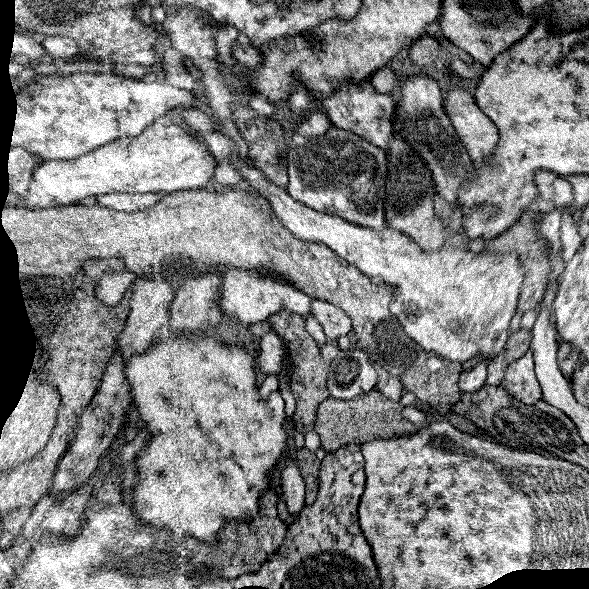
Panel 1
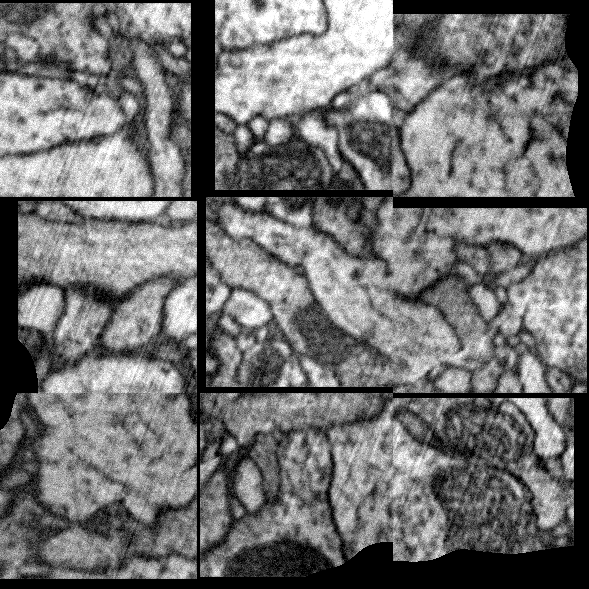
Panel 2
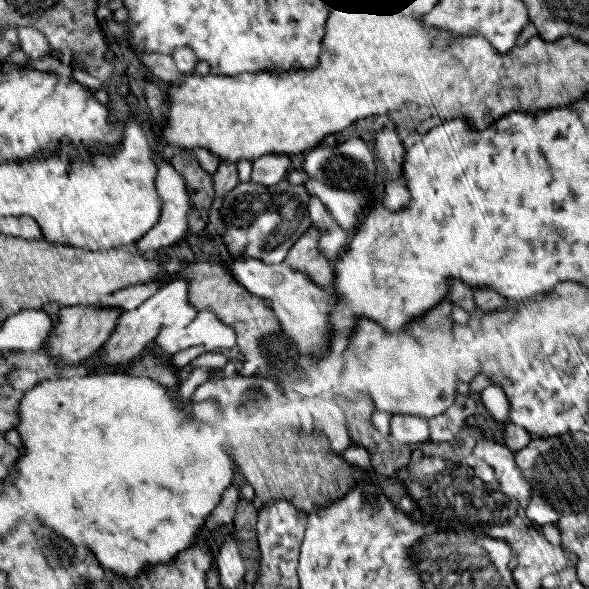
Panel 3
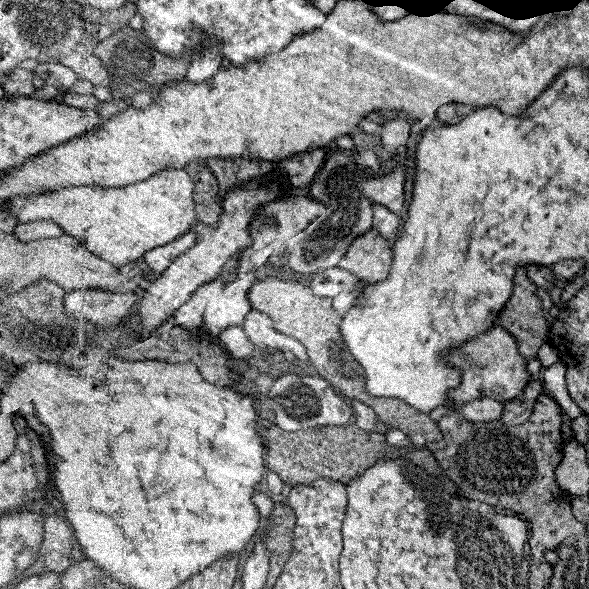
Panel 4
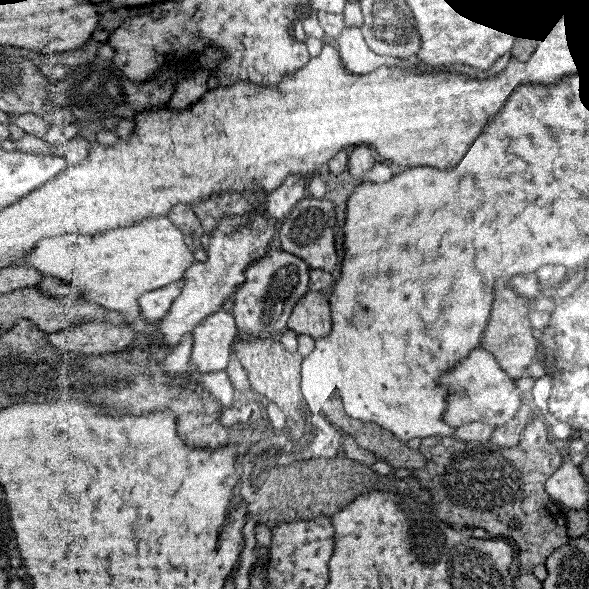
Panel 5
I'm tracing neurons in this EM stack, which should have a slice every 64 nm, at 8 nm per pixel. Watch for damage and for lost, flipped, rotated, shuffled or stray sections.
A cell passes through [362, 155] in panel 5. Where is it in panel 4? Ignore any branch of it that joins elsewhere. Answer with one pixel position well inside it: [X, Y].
[395, 134]

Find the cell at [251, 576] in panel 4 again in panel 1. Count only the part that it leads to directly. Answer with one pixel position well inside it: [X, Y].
[294, 492]

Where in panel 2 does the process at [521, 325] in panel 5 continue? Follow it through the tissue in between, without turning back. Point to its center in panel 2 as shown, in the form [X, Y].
[451, 295]

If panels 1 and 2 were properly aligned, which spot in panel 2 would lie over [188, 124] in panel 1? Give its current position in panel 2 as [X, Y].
[128, 145]

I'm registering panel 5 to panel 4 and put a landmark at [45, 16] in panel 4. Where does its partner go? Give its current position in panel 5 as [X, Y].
[8, 63]

